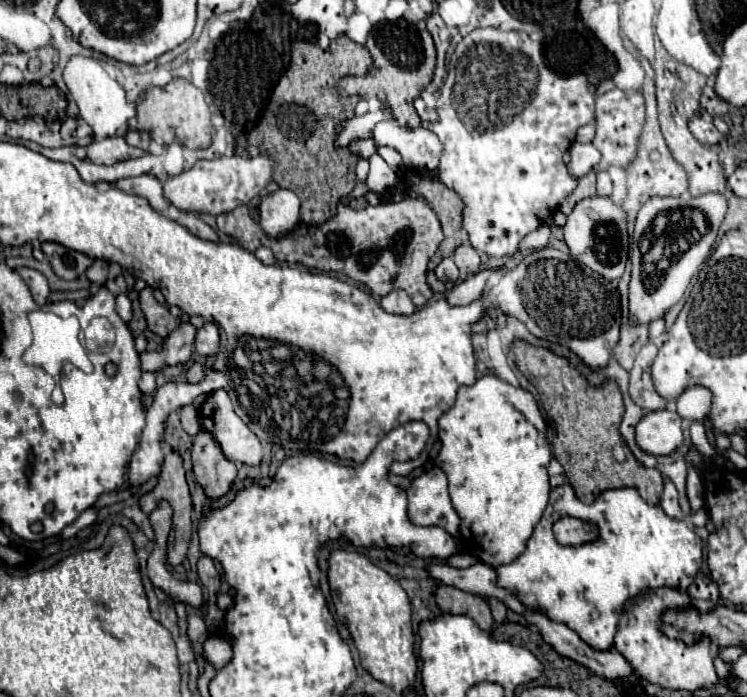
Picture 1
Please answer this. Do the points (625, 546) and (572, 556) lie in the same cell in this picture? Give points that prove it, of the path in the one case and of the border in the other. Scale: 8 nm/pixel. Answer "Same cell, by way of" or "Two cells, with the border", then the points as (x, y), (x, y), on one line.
Same cell, by way of (610, 578)

